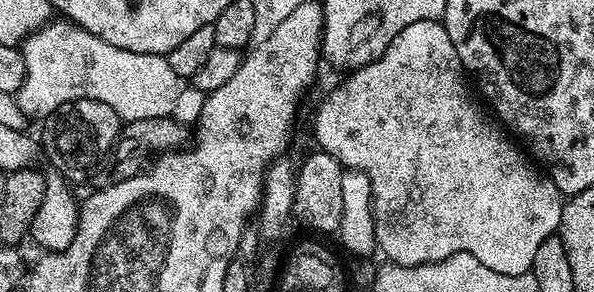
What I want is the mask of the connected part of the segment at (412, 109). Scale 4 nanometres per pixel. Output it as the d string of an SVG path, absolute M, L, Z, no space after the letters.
M436 20L436 21L421 21L421 22L420 22L420 23L412 23L412 24L411 24L411 25L410 25L410 26L408 26L408 27L404 27L404 31L400 31L400 35L396 35L396 39L392 39L392 43L391 43L391 44L390 44L390 45L389 45L389 47L388 47L388 48L386 48L386 50L385 50L385 51L384 51L384 55L380 55L380 56L379 56L379 57L378 57L378 58L377 58L377 59L375 59L375 61L373 61L373 62L372 62L372 63L368 63L368 64L367 64L367 65L362 65L362 66L361 66L361 67L360 67L360 68L358 68L358 69L356 69L356 70L353 70L353 72L351 72L351 73L350 73L350 74L349 74L349 76L347 76L347 77L350 77L350 78L348 78L348 79L347 79L347 81L342 81L342 82L340 82L340 83L339 83L339 85L338 85L338 86L336 86L336 87L335 87L335 89L334 89L334 90L332 90L332 91L331 91L331 93L330 93L330 94L328 94L328 95L327 95L327 97L326 97L326 98L324 98L324 99L323 99L323 101L322 101L322 106L320 106L320 107L319 107L319 109L318 109L318 114L316 114L316 115L315 115L315 117L314 117L314 137L315 137L315 139L316 139L316 140L318 140L318 145L317 145L317 148L318 148L318 149L319 149L319 150L321 150L321 152L324 152L324 153L327 153L327 154L328 154L328 155L332 155L332 156L333 156L333 157L334 157L334 158L336 158L336 160L337 160L337 161L338 161L338 162L339 162L339 163L341 163L341 165L342 165L342 166L343 166L343 167L345 167L345 168L346 168L346 169L347 169L347 170L358 170L358 171L360 171L360 172L362 172L362 173L363 173L363 174L364 174L364 175L366 175L366 176L367 176L367 177L368 177L368 179L369 179L369 180L370 180L370 183L371 183L371 195L372 195L372 197L373 197L373 212L374 212L374 229L375 229L375 239L376 239L376 241L377 241L377 248L378 248L378 249L379 249L379 250L380 250L380 253L381 253L381 251L382 251L382 253L383 253L383 255L384 255L384 256L386 256L386 258L385 258L385 260L386 260L386 261L387 261L387 262L390 262L390 263L393 263L393 264L396 264L396 265L427 265L427 264L428 264L428 263L432 263L432 262L433 262L433 261L443 261L443 260L444 260L444 259L448 259L448 258L449 258L449 257L451 257L451 256L452 256L452 255L456 255L456 254L457 254L457 253L467 253L467 254L468 254L468 255L472 255L472 256L473 256L473 257L474 257L474 258L476 258L476 260L478 260L478 261L479 261L479 262L480 262L480 263L484 263L484 267L488 267L488 268L489 268L489 269L491 269L491 270L492 270L492 271L496 271L496 272L497 272L497 273L499 273L499 274L500 274L500 275L520 275L520 274L521 274L521 273L529 273L529 272L531 272L531 270L533 270L533 268L534 268L534 260L535 260L535 259L536 259L536 251L537 251L537 249L539 249L539 248L540 248L540 243L544 243L544 239L548 239L548 238L549 238L549 237L553 237L553 236L555 236L555 234L557 234L557 233L558 233L558 232L559 232L559 229L560 229L560 226L561 226L561 223L562 223L562 207L563 207L563 204L564 204L564 195L563 195L563 194L562 194L562 193L561 193L561 191L559 191L559 189L558 189L558 188L557 188L557 187L556 187L556 183L555 183L555 182L554 182L554 181L553 181L553 180L552 180L552 178L550 178L550 177L549 177L549 175L547 175L547 174L546 174L546 173L545 173L545 172L543 172L543 170L542 170L542 169L541 169L541 168L539 168L539 166L538 166L538 165L537 165L537 164L534 164L534 163L532 163L532 161L531 161L531 158L530 158L530 157L529 157L529 156L527 156L527 154L526 154L526 153L525 153L525 152L523 152L523 153L524 153L524 154L522 154L522 153L521 153L521 151L520 151L520 150L518 150L518 149L517 149L517 147L516 147L516 146L514 146L514 145L513 145L513 143L512 143L512 142L510 142L510 137L511 137L511 134L510 134L510 133L509 133L509 132L507 132L507 130L506 130L506 129L505 129L505 128L503 128L503 126L502 126L502 125L501 125L501 124L499 124L499 122L498 122L498 121L497 121L497 120L494 120L494 119L491 119L491 121L489 121L489 119L488 119L488 118L486 118L486 113L485 113L485 111L484 111L484 110L482 110L482 109L481 109L481 107L480 107L480 106L478 106L478 105L477 105L477 103L476 103L476 102L474 102L474 97L475 97L475 94L474 94L474 93L473 93L473 92L472 92L472 89L471 89L471 93L472 93L472 94L470 94L470 89L469 89L469 87L468 87L468 86L466 86L466 81L467 81L467 82L468 82L468 77L467 77L467 74L466 74L466 73L465 73L465 72L464 72L464 70L463 70L463 67L462 67L462 64L461 64L461 63L460 63L460 55L456 55L456 47L452 47L452 39L448 39L448 31L447 31L447 30L446 30L446 26L445 26L445 25L443 25L443 24L442 24L442 22L441 22L441 20Z

